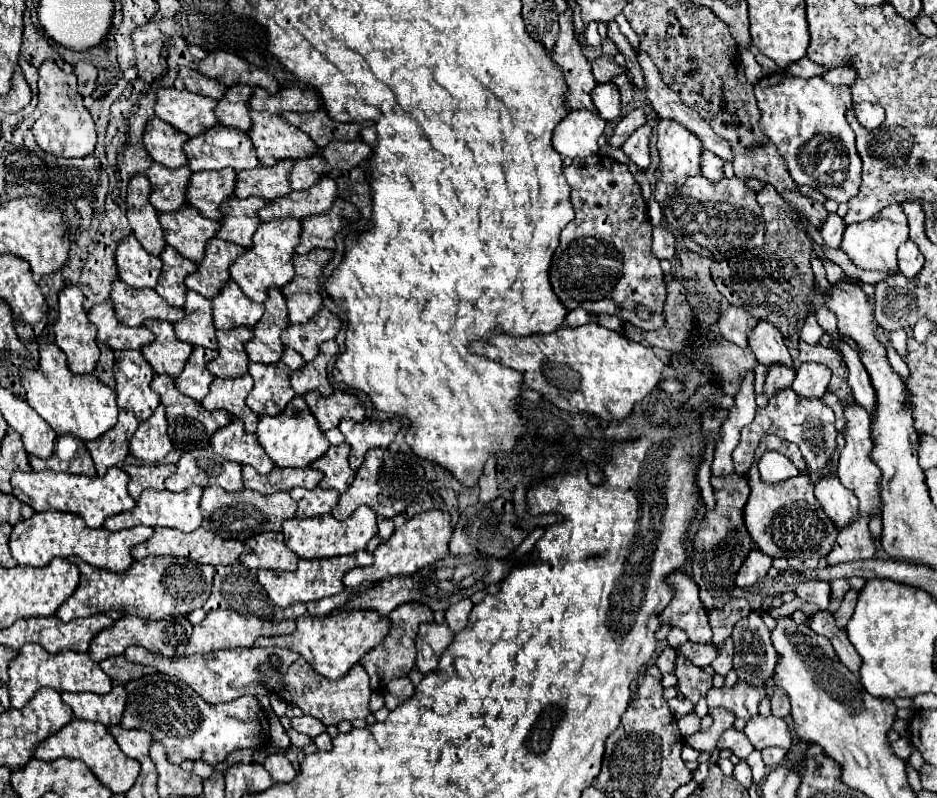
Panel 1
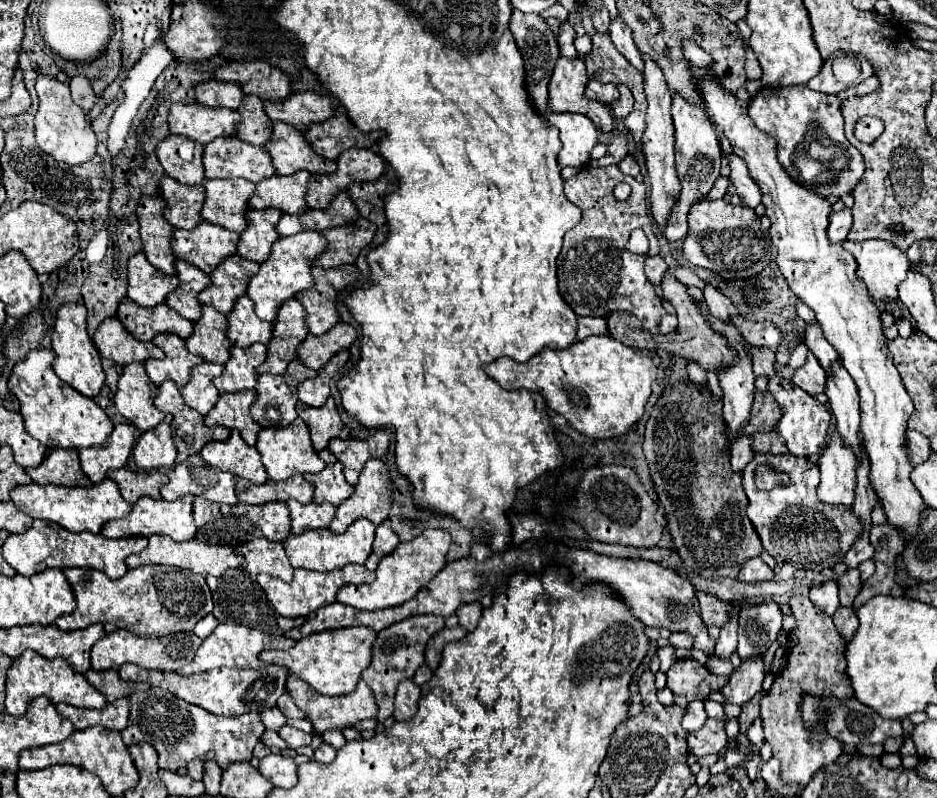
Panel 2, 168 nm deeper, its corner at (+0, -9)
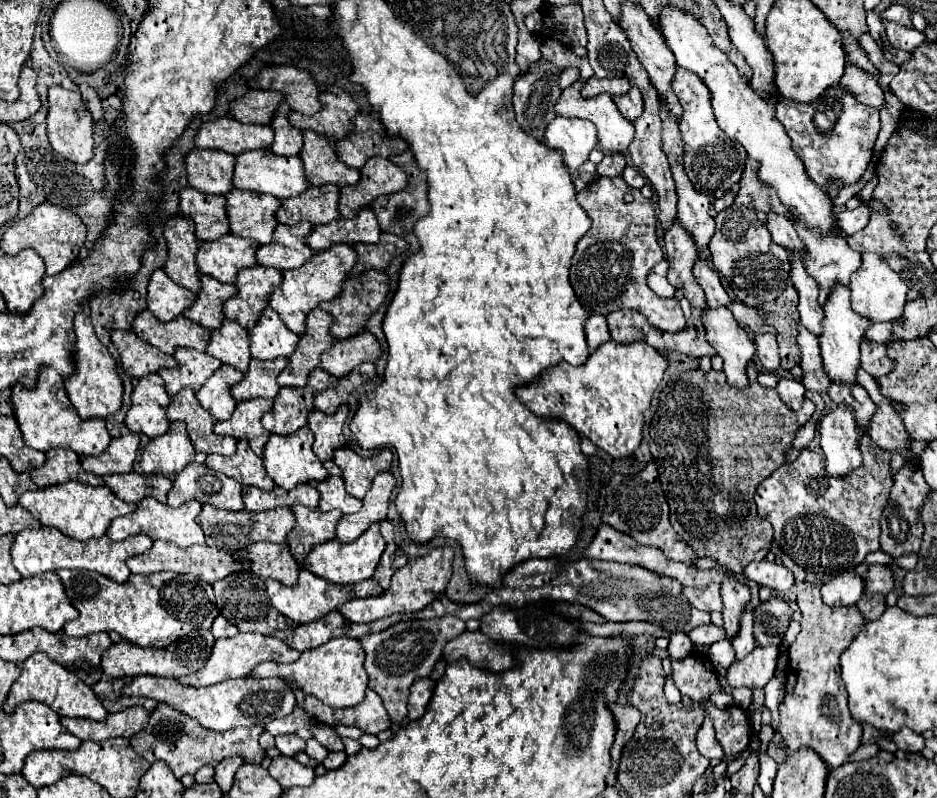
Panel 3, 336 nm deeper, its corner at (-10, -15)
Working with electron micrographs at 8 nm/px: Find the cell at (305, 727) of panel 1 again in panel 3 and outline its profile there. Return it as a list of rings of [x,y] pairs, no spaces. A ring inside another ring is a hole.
[[[281,734],[281,736],[275,736],[275,746],[283,756],[295,756],[305,750],[307,742],[297,734]]]

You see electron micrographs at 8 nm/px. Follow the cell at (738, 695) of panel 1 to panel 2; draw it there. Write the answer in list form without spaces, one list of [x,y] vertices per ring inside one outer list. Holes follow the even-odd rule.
[[[753,658],[751,662],[743,662],[737,672],[729,676],[729,682],[721,688],[721,694],[725,696],[725,702],[733,704],[745,704],[749,702],[757,692],[761,692],[763,682],[763,660]]]

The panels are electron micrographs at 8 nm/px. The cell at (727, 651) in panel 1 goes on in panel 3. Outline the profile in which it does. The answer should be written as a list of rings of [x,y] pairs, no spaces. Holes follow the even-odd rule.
[[[731,570],[725,572],[725,580],[721,584],[721,600],[723,600],[723,622],[727,630],[727,638],[735,638],[739,634],[739,618],[745,604],[751,600],[751,592],[745,584],[737,582]]]

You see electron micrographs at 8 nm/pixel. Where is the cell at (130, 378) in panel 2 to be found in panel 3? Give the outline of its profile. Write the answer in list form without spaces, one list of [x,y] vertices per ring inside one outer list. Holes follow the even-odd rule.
[[[159,374],[145,376],[133,388],[133,404],[127,410],[125,426],[131,432],[143,432],[149,438],[163,436],[169,430],[169,420],[165,416],[171,398],[165,390],[165,382]]]

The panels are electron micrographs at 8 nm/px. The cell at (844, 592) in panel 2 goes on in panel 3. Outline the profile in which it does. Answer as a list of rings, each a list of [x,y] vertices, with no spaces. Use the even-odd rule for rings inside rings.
[[[875,564],[869,568],[869,574],[865,578],[865,592],[879,592],[879,594],[889,594],[895,586],[895,576],[891,568],[883,564]]]

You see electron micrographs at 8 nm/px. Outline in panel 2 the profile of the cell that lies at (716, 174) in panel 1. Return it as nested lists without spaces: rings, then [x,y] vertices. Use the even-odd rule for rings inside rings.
[[[719,176],[719,178],[717,178],[717,182],[713,184],[711,192],[707,194],[707,198],[711,198],[711,200],[723,198],[723,196],[725,196],[725,192],[727,192],[727,186],[729,186],[729,180],[727,180],[725,176]]]

